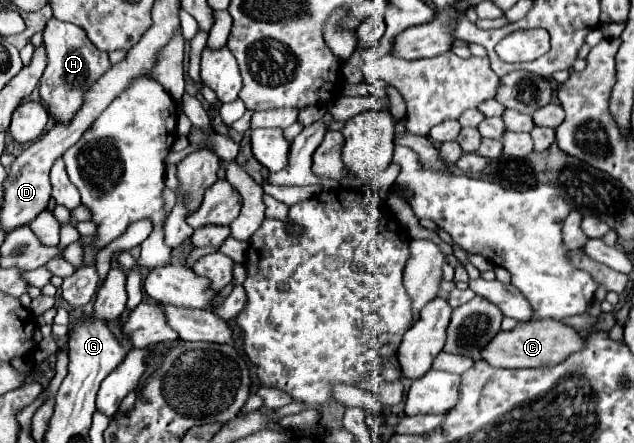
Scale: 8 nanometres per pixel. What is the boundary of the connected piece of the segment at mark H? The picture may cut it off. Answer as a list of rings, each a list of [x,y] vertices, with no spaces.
[[[52,18],[44,32],[42,44],[46,50],[46,70],[40,78],[40,98],[48,106],[50,114],[56,122],[70,122],[70,118],[82,106],[82,94],[112,66],[108,54],[98,50],[86,36],[86,32],[70,22],[62,22]]]

